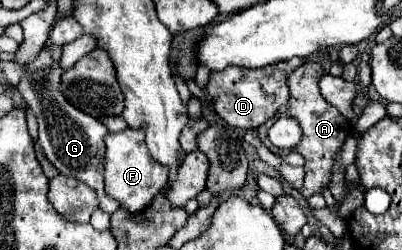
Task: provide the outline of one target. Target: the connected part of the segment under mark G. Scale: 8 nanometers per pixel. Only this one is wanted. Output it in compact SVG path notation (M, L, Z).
M59 19L51 31L47 45L41 49L41 53L33 61L25 63L25 71L23 71L23 77L17 85L17 91L25 99L27 109L33 111L33 115L37 117L39 143L45 151L45 157L59 169L59 173L75 177L75 179L87 183L89 187L93 187L99 195L99 201L101 201L99 207L105 213L113 215L119 209L119 203L113 203L113 199L109 199L105 195L105 191L103 191L103 167L101 167L103 155L105 155L103 139L109 131L99 119L79 111L63 97L63 93L59 89L63 69L61 69L59 59L57 61L53 59L53 47L65 47L67 43L75 41L81 35L83 35L83 27L75 19Z

